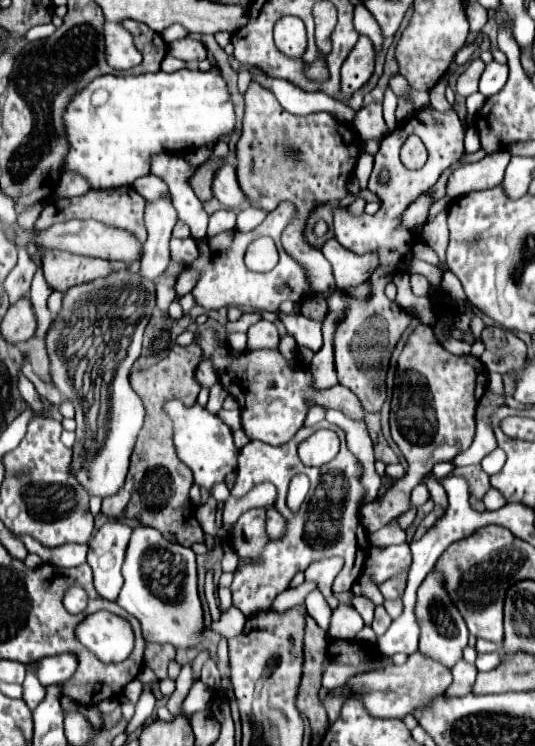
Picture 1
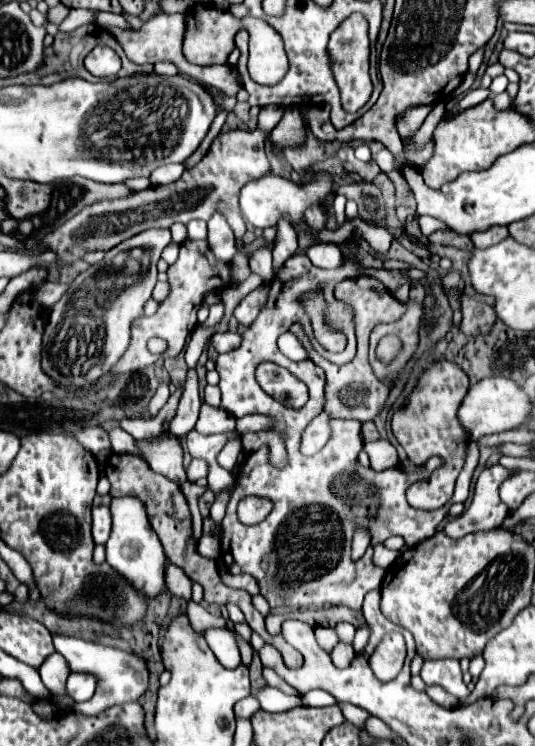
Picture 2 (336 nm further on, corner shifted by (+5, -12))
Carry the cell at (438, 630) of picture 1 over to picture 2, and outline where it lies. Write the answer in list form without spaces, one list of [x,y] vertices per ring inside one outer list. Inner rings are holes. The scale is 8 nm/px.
[[[455,658],[425,660],[421,678],[427,686],[441,686],[445,692],[453,694],[457,700],[465,700],[469,696],[469,690],[461,678],[459,660],[455,660]]]

